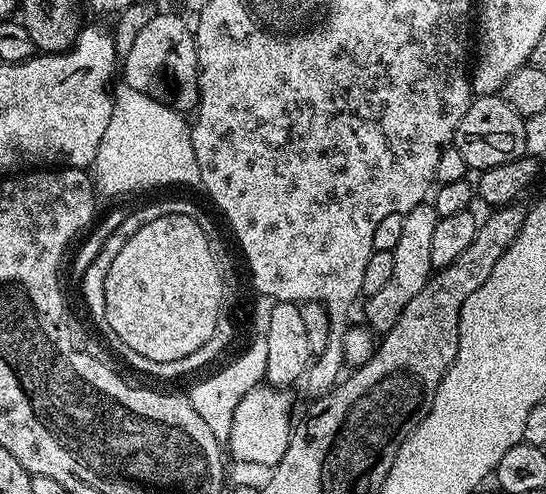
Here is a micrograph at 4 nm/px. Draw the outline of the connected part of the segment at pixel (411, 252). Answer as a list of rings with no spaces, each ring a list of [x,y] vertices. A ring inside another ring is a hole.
[[[425,201],[410,209],[402,221],[402,237],[398,245],[392,250],[394,257],[394,273],[390,273],[390,281],[386,286],[378,289],[378,293],[367,296],[368,304],[364,307],[367,326],[373,332],[383,333],[391,329],[394,321],[402,317],[402,309],[414,301],[414,296],[426,285],[426,281],[434,273],[430,253],[434,250],[434,225],[438,216],[431,202]]]

